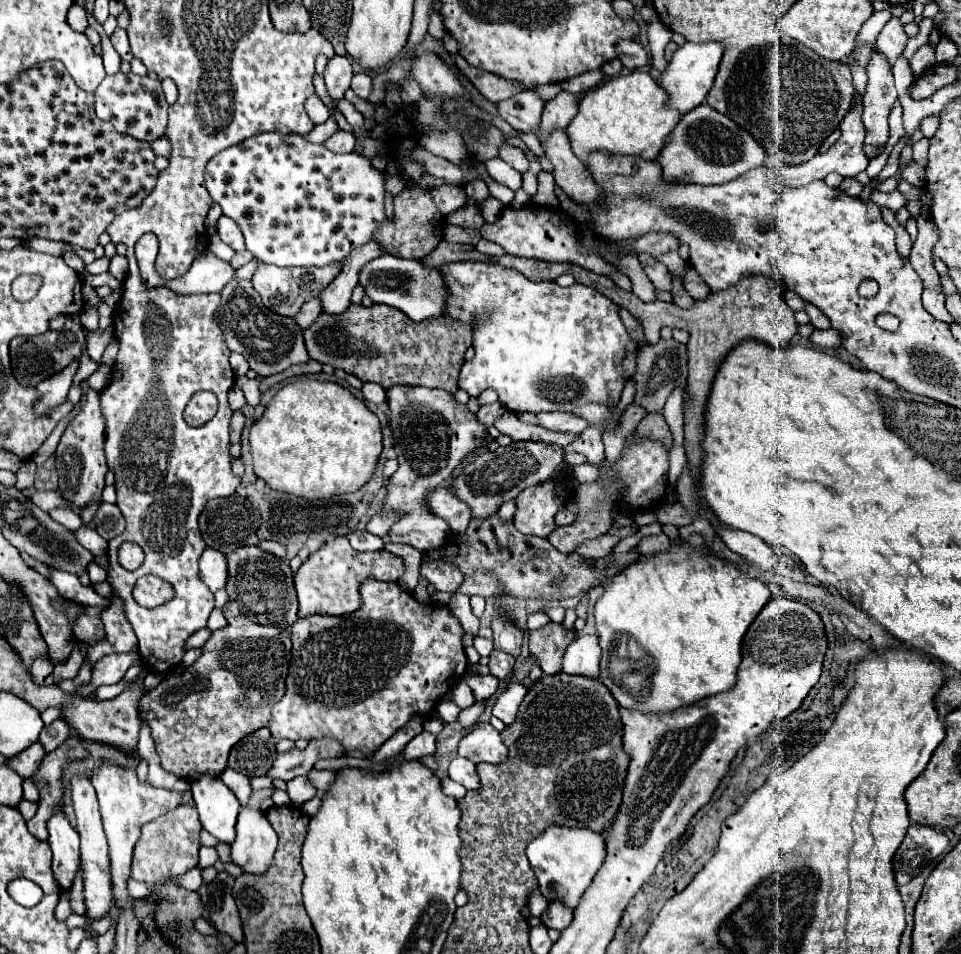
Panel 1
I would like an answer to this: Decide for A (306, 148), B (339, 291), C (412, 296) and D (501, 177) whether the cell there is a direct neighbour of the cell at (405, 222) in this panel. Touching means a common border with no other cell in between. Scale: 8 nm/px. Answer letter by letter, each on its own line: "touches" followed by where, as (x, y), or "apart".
A: touches (381, 228)
B: touches (381, 245)
C: touches (402, 256)
D: apart

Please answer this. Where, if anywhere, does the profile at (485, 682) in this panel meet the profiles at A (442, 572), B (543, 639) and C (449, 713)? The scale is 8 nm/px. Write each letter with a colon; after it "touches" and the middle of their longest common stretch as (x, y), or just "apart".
A: apart
B: apart
C: apart

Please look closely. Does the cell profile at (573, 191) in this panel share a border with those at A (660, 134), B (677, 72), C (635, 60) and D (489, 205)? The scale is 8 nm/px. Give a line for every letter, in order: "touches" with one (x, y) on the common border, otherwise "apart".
A: touches (571, 148)
B: apart
C: apart
D: apart

